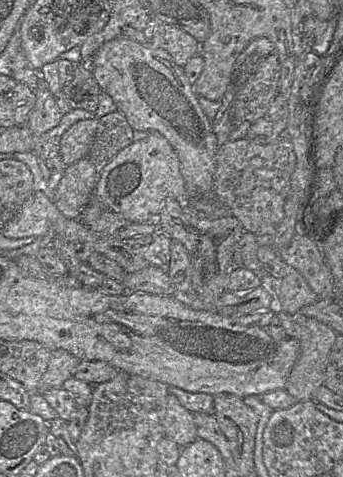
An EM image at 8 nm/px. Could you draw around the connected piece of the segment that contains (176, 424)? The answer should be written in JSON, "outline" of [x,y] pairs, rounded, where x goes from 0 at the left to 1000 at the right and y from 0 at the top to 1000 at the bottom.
{"outline":[[[499,824],[490,828],[475,895],[481,916],[504,922],[531,939],[577,918],[566,868]]]}

